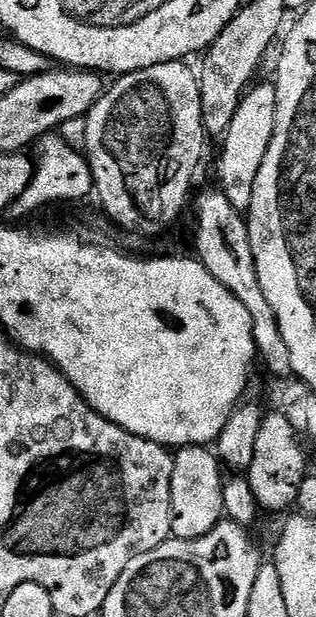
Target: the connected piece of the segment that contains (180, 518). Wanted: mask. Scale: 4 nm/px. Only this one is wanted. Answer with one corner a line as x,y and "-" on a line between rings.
204,445
182,447
175,452
172,460
172,535
178,539
197,539
210,533
225,518
224,484
225,476
220,476
222,464
215,452

